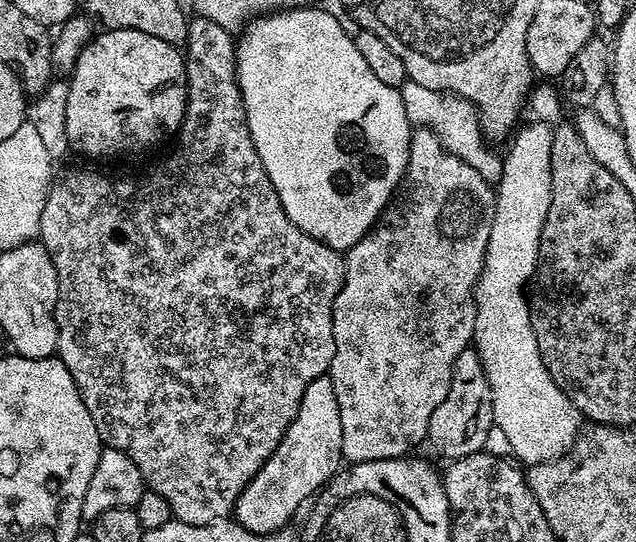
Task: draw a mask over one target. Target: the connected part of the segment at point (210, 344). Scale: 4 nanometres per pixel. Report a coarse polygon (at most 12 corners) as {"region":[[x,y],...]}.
{"region":[[232,31],[140,178],[52,181],[57,356],[176,522],[331,369]]}

